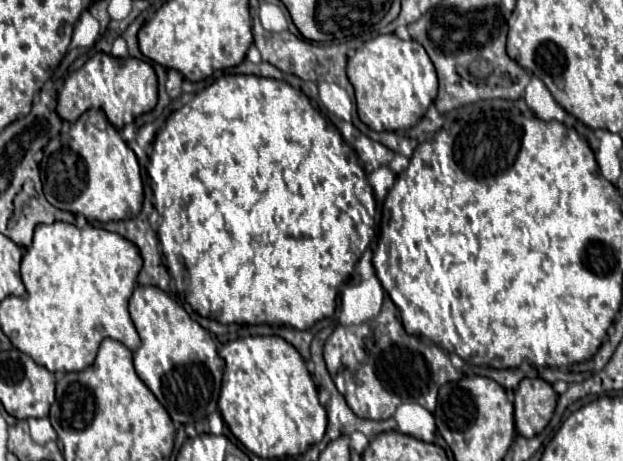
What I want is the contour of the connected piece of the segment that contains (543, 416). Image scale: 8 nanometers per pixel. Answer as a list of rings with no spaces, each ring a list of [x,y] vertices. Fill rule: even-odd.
[[[523,378],[515,390],[515,430],[525,438],[539,434],[551,420],[557,394],[543,378]]]

